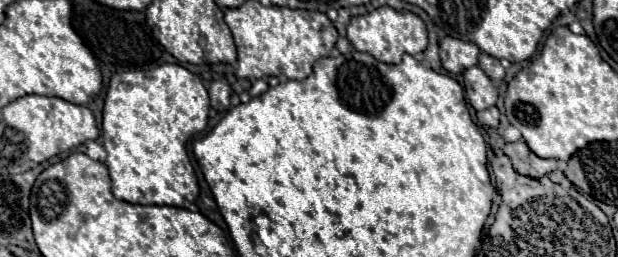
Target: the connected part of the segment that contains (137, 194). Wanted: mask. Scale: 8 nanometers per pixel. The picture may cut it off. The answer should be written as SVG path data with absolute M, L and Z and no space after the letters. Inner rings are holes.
M163 64L151 74L145 72L121 72L113 74L109 82L109 92L103 108L103 146L107 150L105 166L109 168L109 176L113 182L113 196L131 202L131 204L159 204L159 206L177 206L189 208L197 194L197 178L191 166L187 140L203 132L209 120L209 94L201 82L201 78L179 64Z

